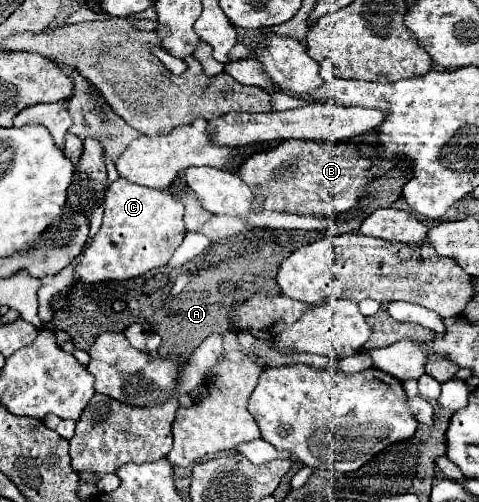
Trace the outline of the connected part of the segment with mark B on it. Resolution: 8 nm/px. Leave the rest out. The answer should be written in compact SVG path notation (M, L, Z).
M286 140L276 148L250 156L238 170L238 176L252 188L254 196L264 196L266 210L290 214L322 214L338 216L356 206L368 184L368 168L372 160L364 158L356 144Z

